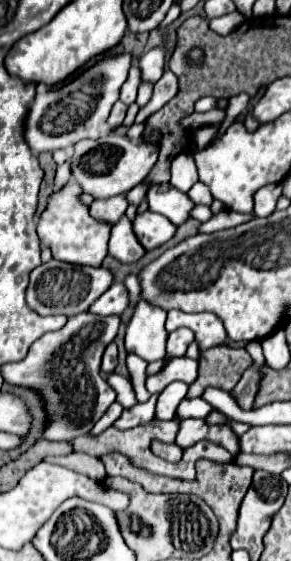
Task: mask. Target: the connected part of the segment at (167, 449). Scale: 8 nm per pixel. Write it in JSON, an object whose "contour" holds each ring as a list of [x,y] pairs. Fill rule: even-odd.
{"contour":[[[156,444],[156,454],[170,460],[170,462],[180,462],[184,450],[176,444]]]}

